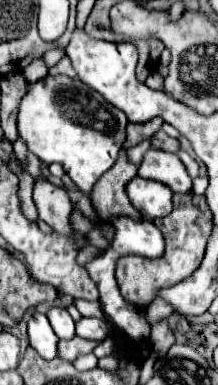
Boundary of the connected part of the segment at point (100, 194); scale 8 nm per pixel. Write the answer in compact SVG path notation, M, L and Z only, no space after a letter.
M121 151L117 165L113 165L101 179L97 187L93 187L93 195L89 195L95 213L101 219L113 219L113 215L129 215L131 219L143 219L143 215L131 205L125 187L137 175L137 165L129 163L125 153Z

